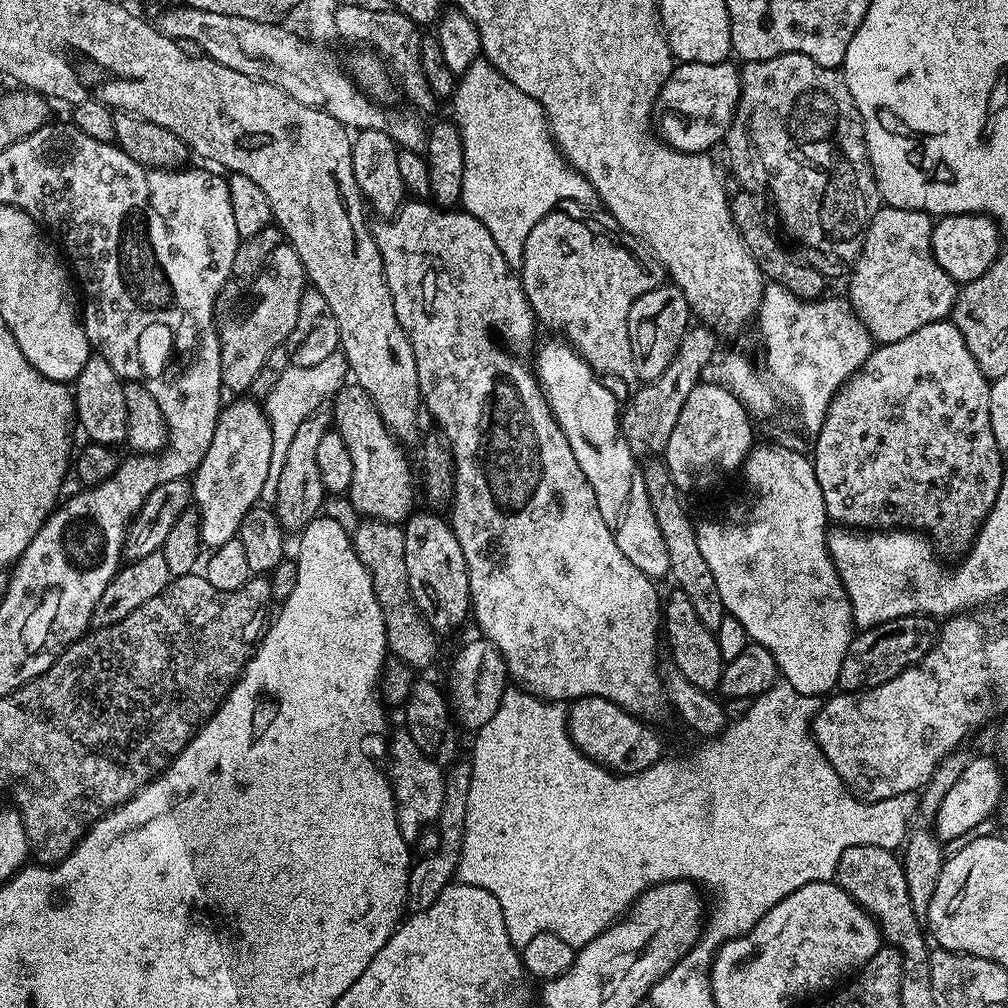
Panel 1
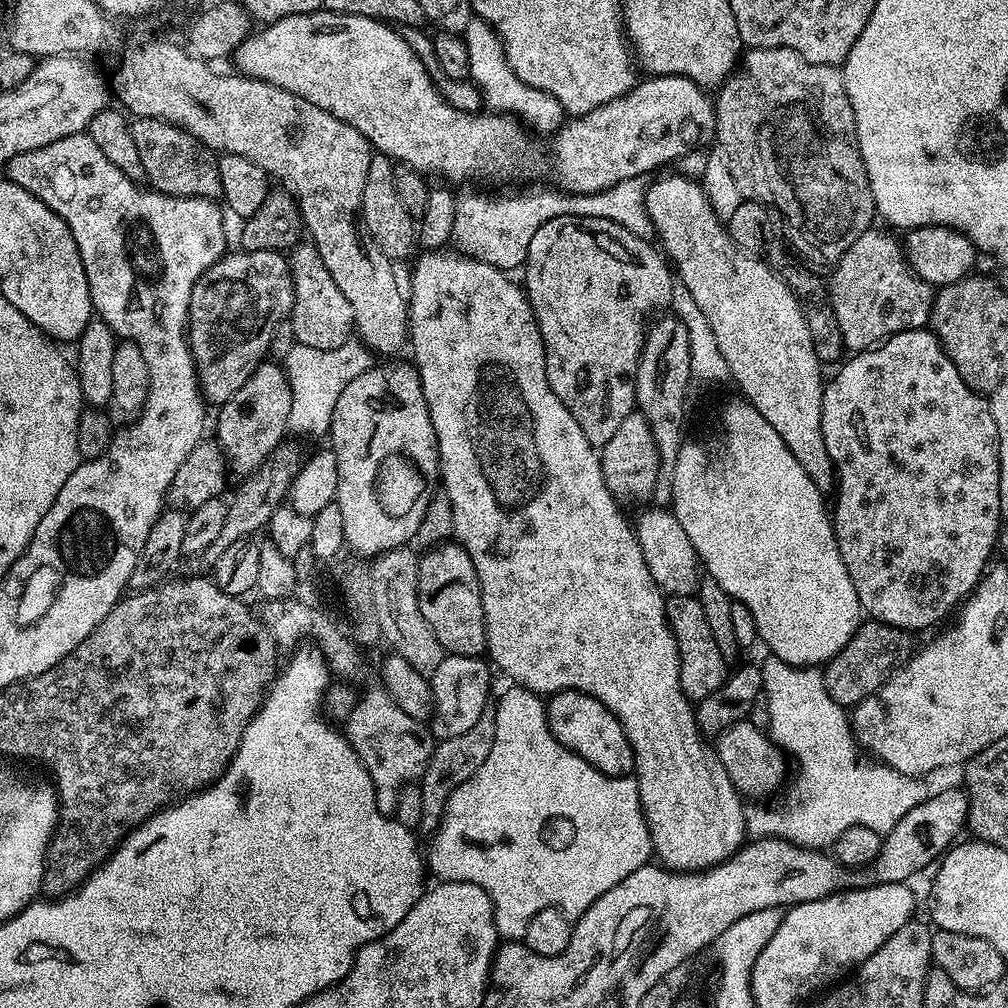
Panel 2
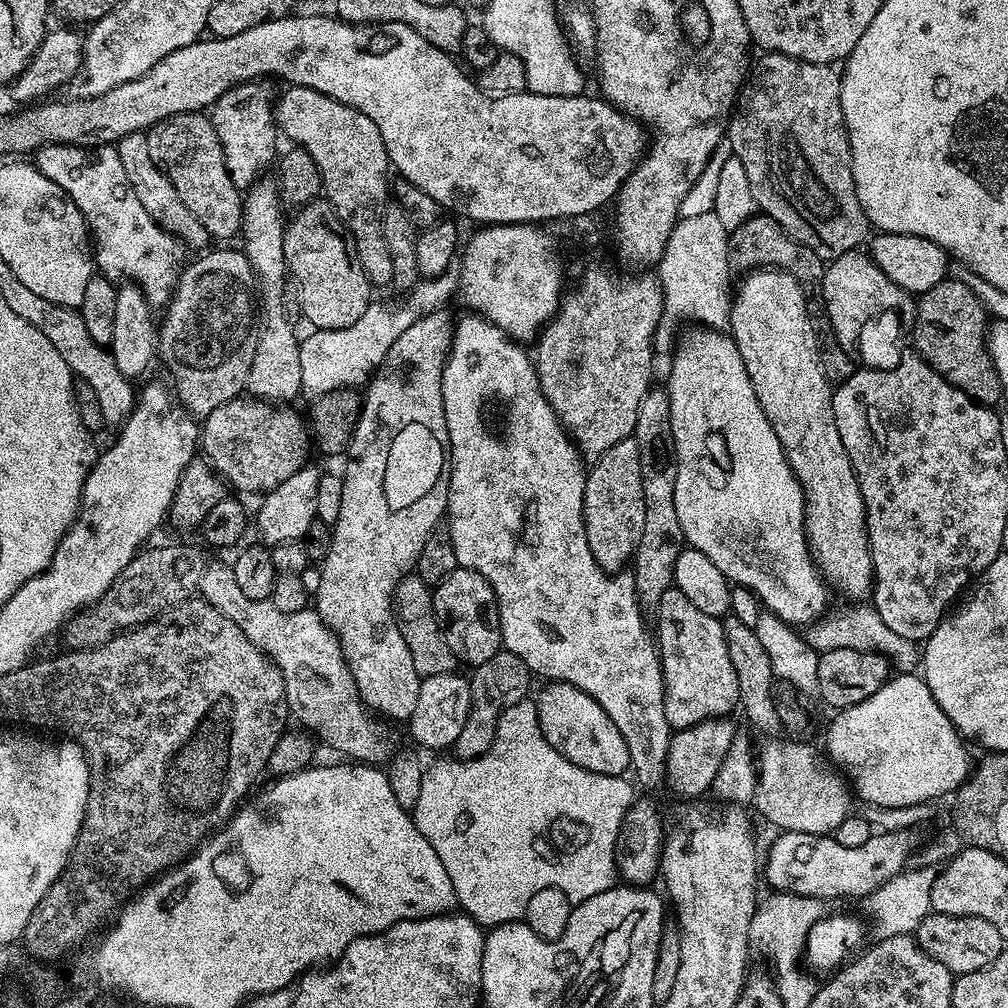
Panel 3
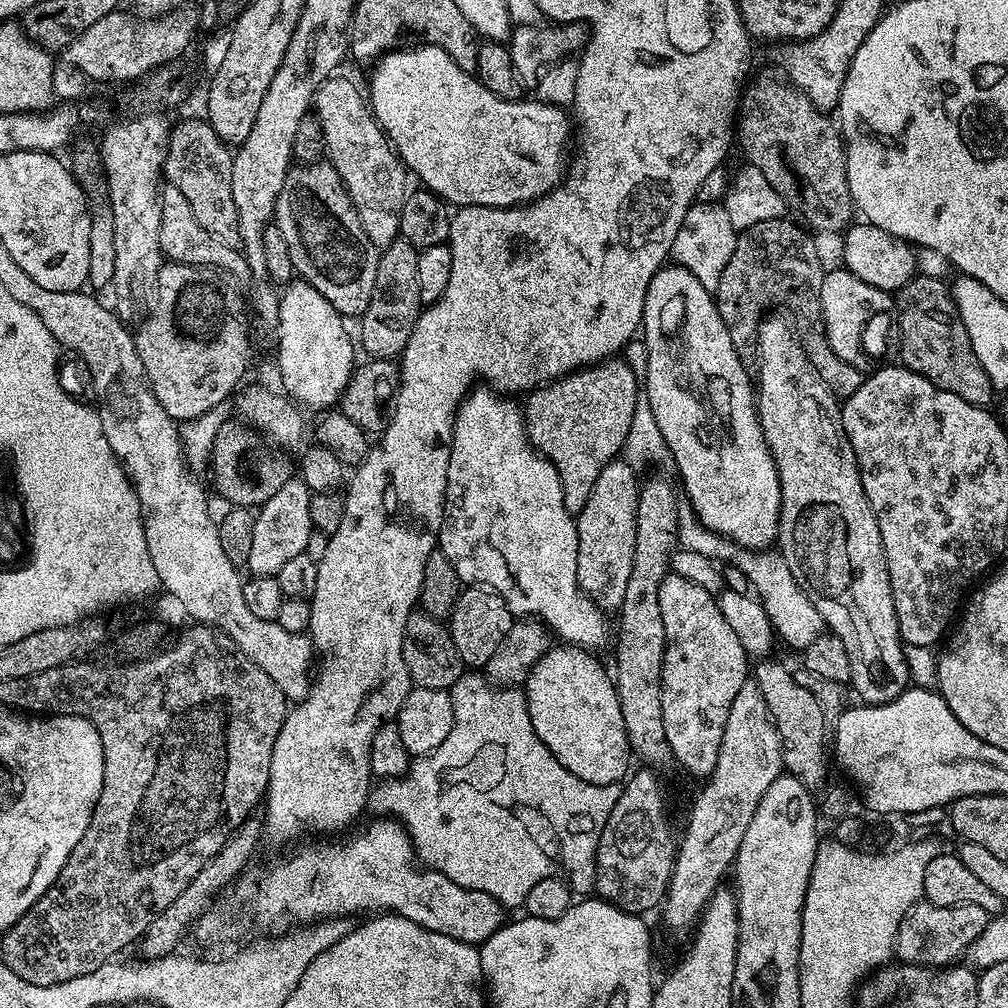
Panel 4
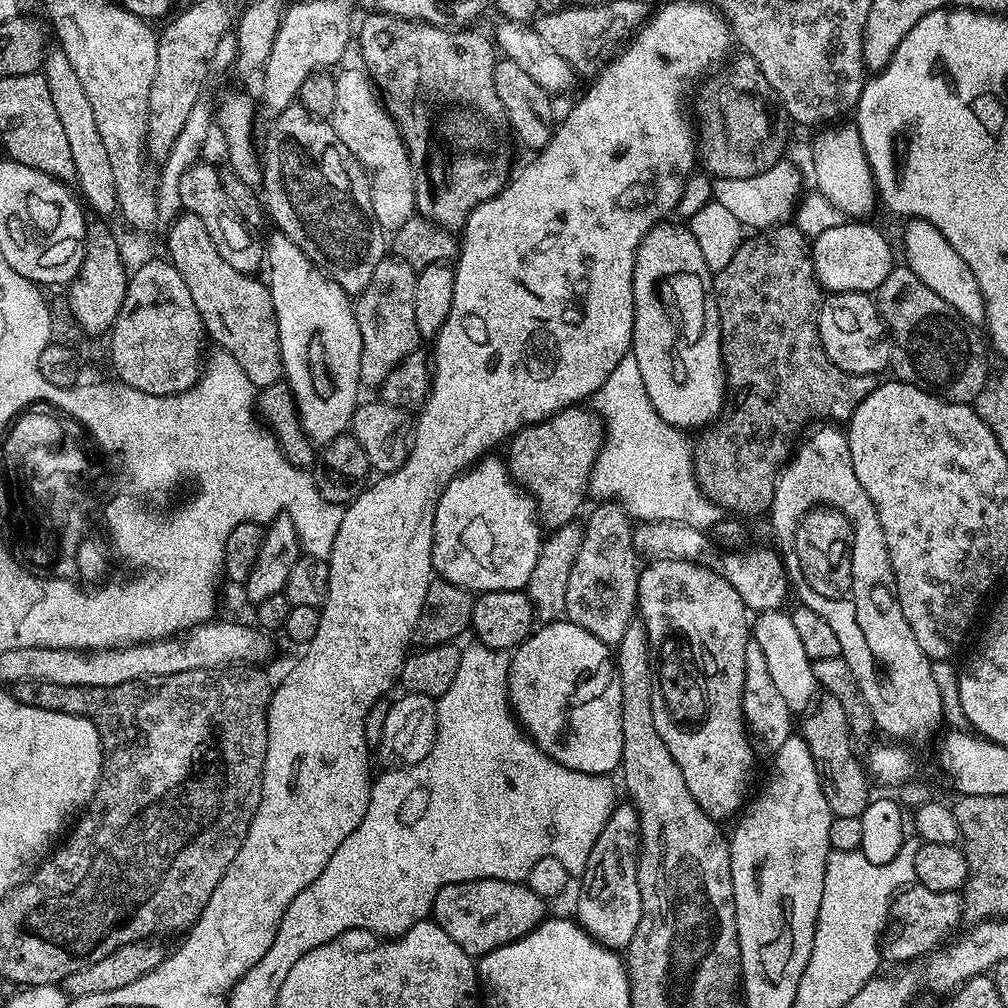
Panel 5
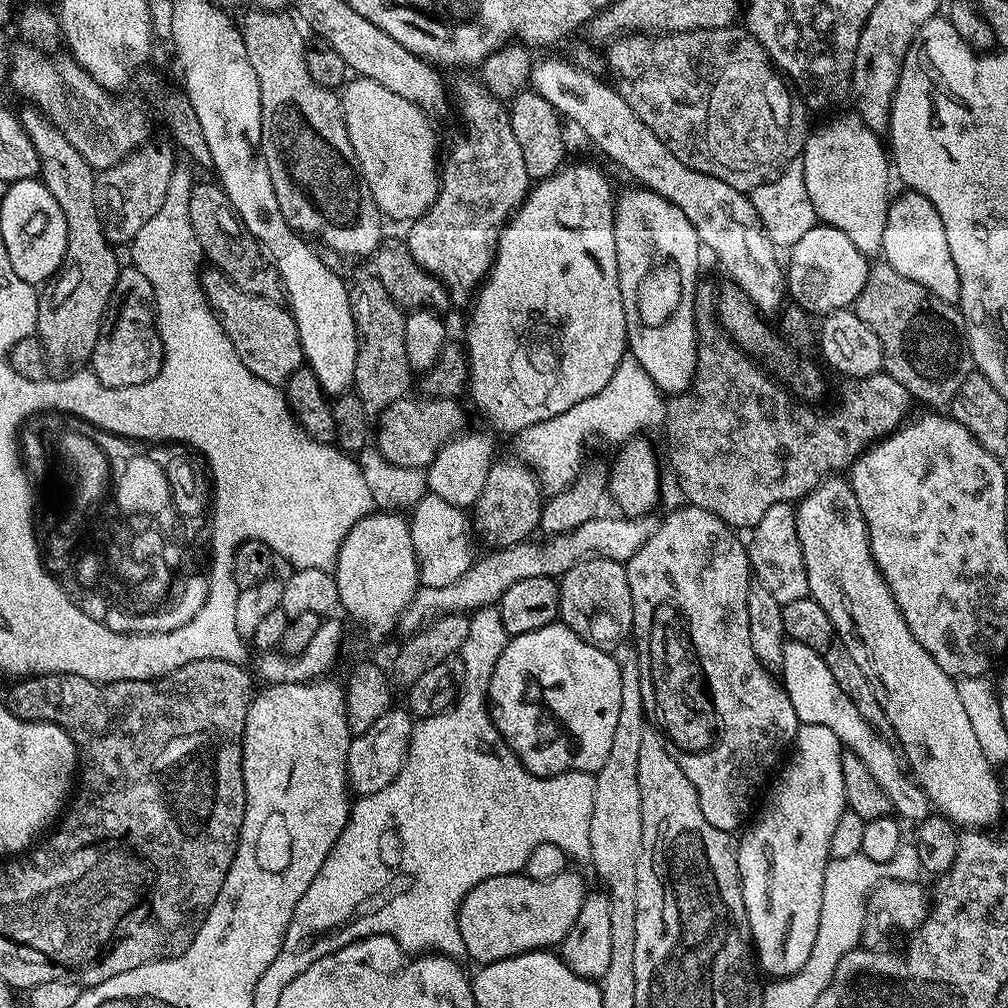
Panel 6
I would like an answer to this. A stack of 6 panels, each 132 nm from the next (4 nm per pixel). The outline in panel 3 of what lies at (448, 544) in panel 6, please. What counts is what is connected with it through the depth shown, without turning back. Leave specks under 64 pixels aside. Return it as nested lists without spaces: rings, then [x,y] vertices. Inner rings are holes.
[[[467,314],[454,324],[452,333],[452,349],[448,352],[448,360],[444,363],[442,370],[442,406],[446,410],[446,430],[448,431],[448,459],[450,461],[446,469],[446,483],[448,485],[448,511],[446,513],[446,535],[452,541],[454,546],[454,554],[456,555],[456,563],[461,568],[469,568],[478,574],[482,574],[482,578],[486,578],[486,582],[490,582],[490,586],[496,595],[498,602],[498,614],[500,615],[500,639],[502,641],[503,651],[514,654],[518,658],[522,658],[522,662],[527,666],[529,673],[545,676],[543,679],[548,682],[559,682],[569,684],[570,686],[578,686],[578,690],[582,690],[586,694],[590,694],[590,698],[594,698],[594,702],[598,702],[598,706],[602,706],[602,710],[606,710],[606,714],[610,714],[610,722],[614,722],[614,726],[618,726],[618,730],[622,730],[622,738],[626,738],[626,750],[630,750],[630,762],[632,763],[631,771],[636,772],[635,779],[645,784],[648,788],[656,788],[666,780],[666,769],[664,763],[668,757],[668,747],[672,741],[673,729],[668,727],[666,714],[664,713],[664,668],[660,665],[660,654],[658,651],[657,641],[654,639],[653,633],[644,625],[645,609],[640,603],[636,587],[634,586],[634,578],[631,571],[625,570],[612,575],[603,572],[598,566],[598,562],[594,562],[594,554],[590,554],[590,542],[586,542],[586,526],[584,525],[584,477],[586,475],[586,464],[580,455],[579,448],[572,442],[571,436],[565,428],[560,425],[560,419],[554,414],[554,410],[540,389],[538,382],[538,374],[536,373],[536,365],[533,357],[523,352],[521,345],[513,340],[511,336],[506,335],[497,324],[492,324],[489,320],[484,319],[479,314]]]

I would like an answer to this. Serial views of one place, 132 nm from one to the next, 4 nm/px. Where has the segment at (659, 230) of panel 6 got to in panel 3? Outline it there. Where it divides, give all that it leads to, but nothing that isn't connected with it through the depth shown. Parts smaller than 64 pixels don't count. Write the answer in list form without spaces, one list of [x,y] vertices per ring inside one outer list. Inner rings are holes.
[[[693,327],[693,332],[688,332],[679,337],[679,340],[675,349],[670,356],[672,365],[668,368],[668,384],[666,383],[666,391],[670,398],[670,430],[674,430],[674,450],[676,451],[676,469],[678,470],[678,478],[674,482],[674,510],[678,510],[678,526],[682,526],[682,534],[684,535],[685,541],[691,547],[702,550],[702,554],[706,554],[706,558],[710,558],[710,562],[714,562],[714,566],[718,566],[718,570],[722,570],[722,574],[729,580],[737,589],[749,588],[758,599],[764,603],[763,607],[767,611],[773,612],[778,618],[782,618],[782,622],[791,624],[793,626],[811,626],[816,623],[817,620],[821,619],[829,611],[828,608],[828,592],[830,593],[829,585],[826,583],[823,576],[820,574],[819,568],[816,563],[812,560],[812,552],[808,548],[808,539],[804,533],[804,491],[802,486],[798,482],[798,478],[792,473],[792,467],[790,462],[786,458],[786,454],[782,450],[782,442],[778,442],[778,434],[774,434],[774,426],[770,426],[770,422],[766,418],[766,414],[762,410],[762,406],[758,402],[758,398],[754,394],[754,386],[750,386],[750,374],[746,374],[746,366],[742,362],[742,354],[738,354],[738,346],[732,341],[731,335],[725,334],[723,331],[711,331],[705,327]]]

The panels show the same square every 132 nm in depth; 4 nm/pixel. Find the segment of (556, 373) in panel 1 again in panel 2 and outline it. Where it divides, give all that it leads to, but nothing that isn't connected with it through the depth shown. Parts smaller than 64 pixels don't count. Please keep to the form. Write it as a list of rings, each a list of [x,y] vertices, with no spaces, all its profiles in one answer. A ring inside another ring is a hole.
[[[664,506],[651,507],[634,520],[634,531],[640,540],[646,566],[650,566],[650,574],[661,592],[691,596],[699,589],[702,579],[700,557],[696,555],[690,538],[686,538],[686,530],[682,530],[676,515]]]

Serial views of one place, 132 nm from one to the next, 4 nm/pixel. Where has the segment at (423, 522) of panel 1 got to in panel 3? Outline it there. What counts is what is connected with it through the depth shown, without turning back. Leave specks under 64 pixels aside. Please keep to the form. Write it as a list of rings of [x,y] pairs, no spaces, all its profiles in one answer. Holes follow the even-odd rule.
[[[457,566],[441,584],[435,585],[432,605],[438,618],[438,630],[442,630],[446,646],[454,650],[461,665],[475,666],[490,662],[490,658],[494,658],[494,654],[501,651],[498,602],[490,582],[486,582],[482,574]]]

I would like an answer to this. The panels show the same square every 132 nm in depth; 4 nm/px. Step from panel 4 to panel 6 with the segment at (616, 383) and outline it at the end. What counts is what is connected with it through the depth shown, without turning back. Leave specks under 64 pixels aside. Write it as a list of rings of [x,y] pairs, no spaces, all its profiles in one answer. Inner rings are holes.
[[[520,458],[512,460],[497,459],[490,466],[490,474],[486,474],[486,486],[482,486],[482,494],[474,503],[479,529],[488,532],[497,545],[523,545],[527,536],[540,527],[540,510],[542,507],[542,487],[537,474]]]

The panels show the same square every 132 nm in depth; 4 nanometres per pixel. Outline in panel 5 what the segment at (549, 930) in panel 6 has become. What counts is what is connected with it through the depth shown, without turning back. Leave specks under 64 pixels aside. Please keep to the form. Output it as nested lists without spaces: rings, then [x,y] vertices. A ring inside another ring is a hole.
[[[471,880],[441,888],[432,903],[431,919],[442,930],[446,930],[446,934],[450,934],[450,938],[454,938],[454,942],[458,942],[458,946],[462,946],[468,956],[479,958],[533,932],[540,921],[545,919],[544,908],[546,901],[534,894],[534,890],[530,890],[527,883],[514,880]]]

